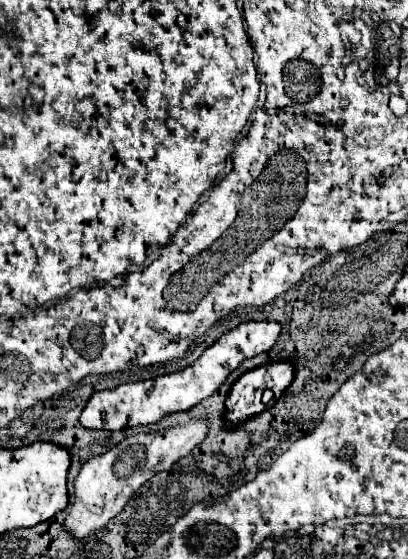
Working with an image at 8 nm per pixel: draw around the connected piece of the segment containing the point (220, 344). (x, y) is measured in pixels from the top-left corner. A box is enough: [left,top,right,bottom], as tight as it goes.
[81,320,281,430]

